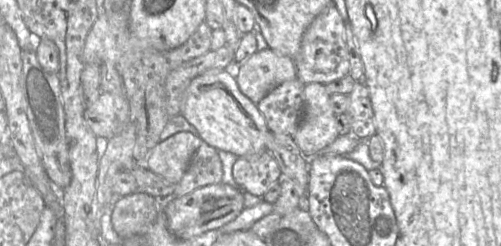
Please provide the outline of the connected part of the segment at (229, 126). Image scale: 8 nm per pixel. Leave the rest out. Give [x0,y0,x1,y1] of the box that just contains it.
[181,69,269,157]

